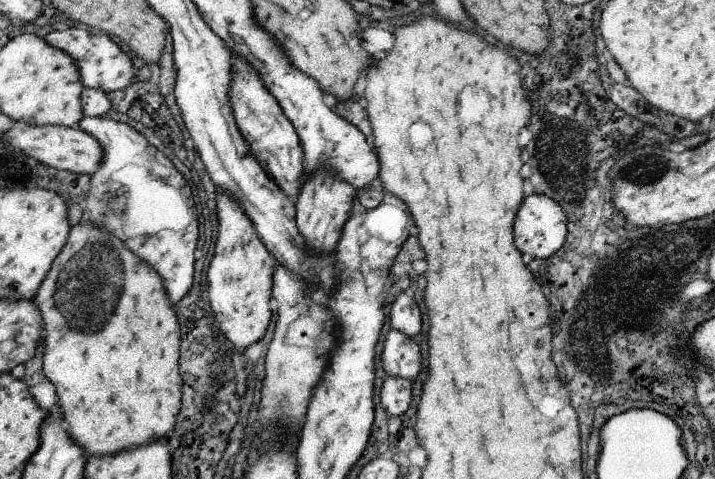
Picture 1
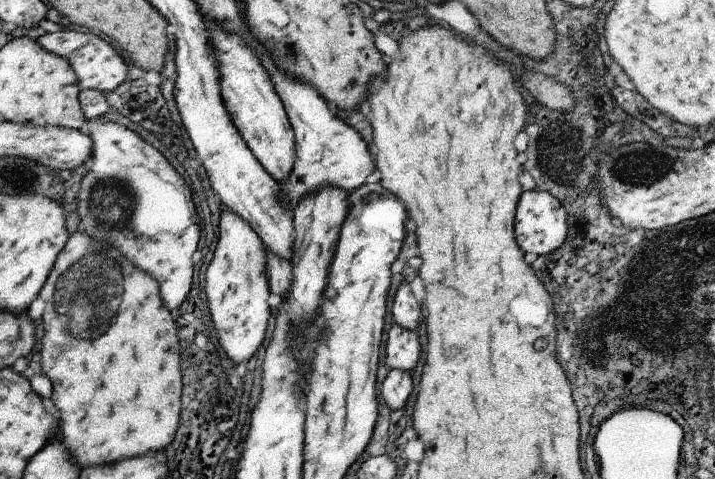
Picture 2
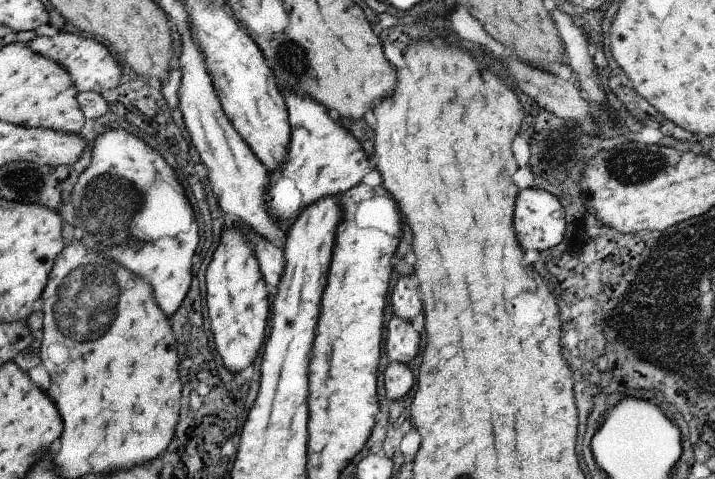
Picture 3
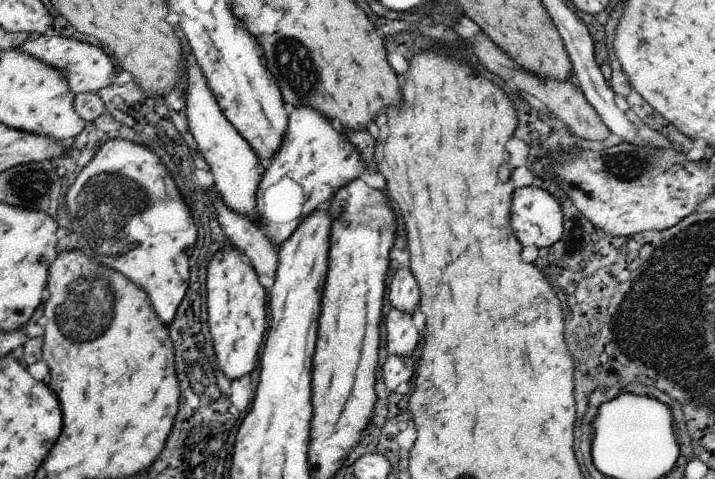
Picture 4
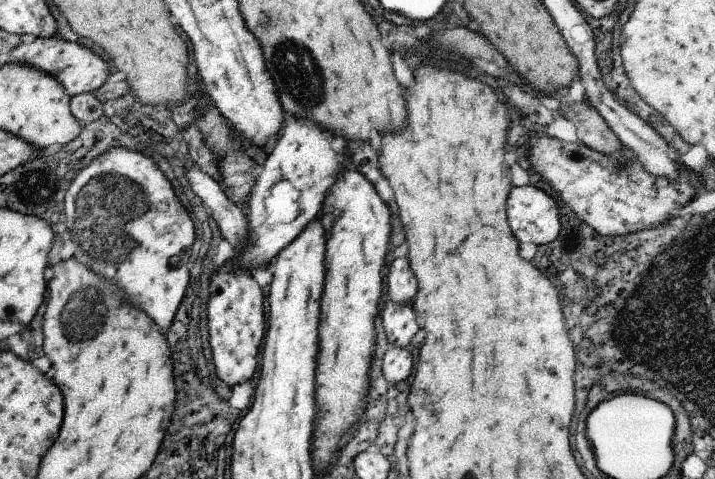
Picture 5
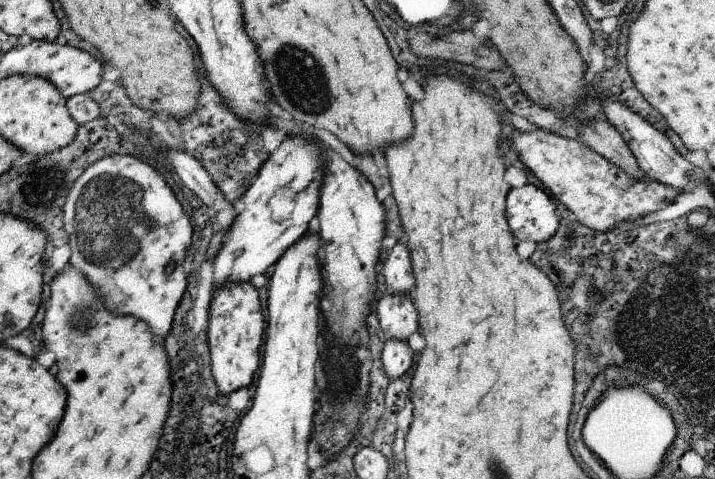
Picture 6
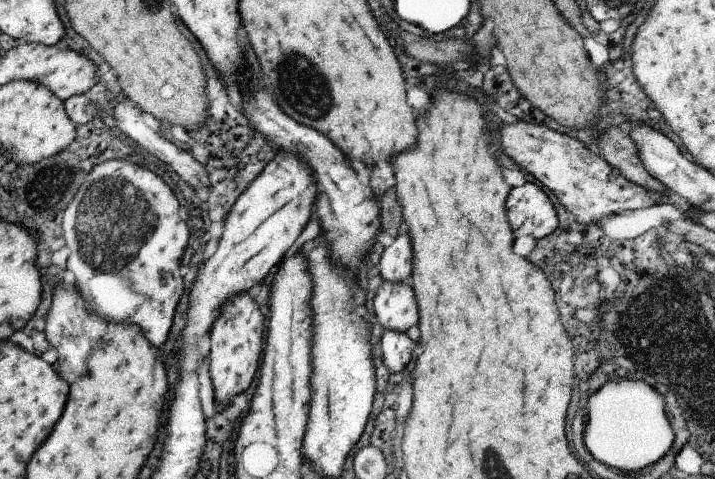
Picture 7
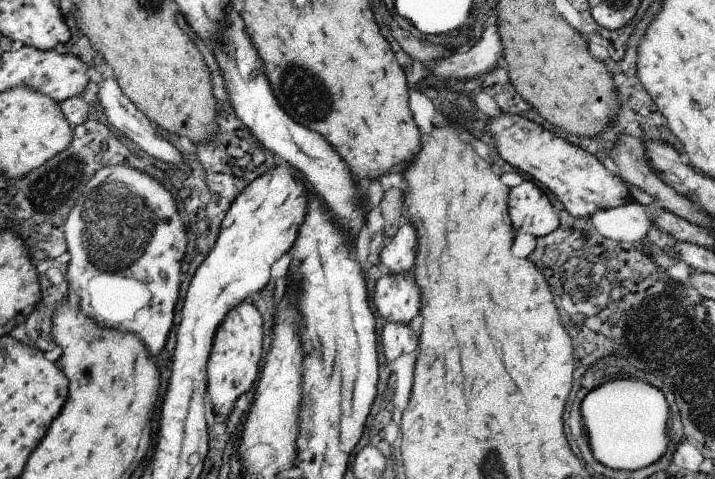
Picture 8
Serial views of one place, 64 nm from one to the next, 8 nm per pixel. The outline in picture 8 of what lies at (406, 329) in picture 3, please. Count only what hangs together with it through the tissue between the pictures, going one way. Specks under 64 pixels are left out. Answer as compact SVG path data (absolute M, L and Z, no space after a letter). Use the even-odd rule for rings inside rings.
M381 274L373 290L373 306L383 324L409 324L419 312L419 292L411 274Z

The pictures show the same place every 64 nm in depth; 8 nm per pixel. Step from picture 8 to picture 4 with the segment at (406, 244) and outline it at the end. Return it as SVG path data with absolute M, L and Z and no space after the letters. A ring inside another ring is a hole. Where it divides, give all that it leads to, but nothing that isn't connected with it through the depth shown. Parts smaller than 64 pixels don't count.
M401 268L393 274L395 278L391 278L389 282L389 302L393 308L397 310L405 310L407 314L411 314L417 304L419 304L419 292L415 286L415 280L411 276L409 270Z

